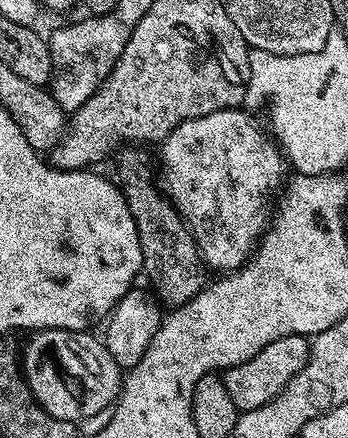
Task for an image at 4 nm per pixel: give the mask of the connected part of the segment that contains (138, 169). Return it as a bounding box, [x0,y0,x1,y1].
[122,155,208,308]

